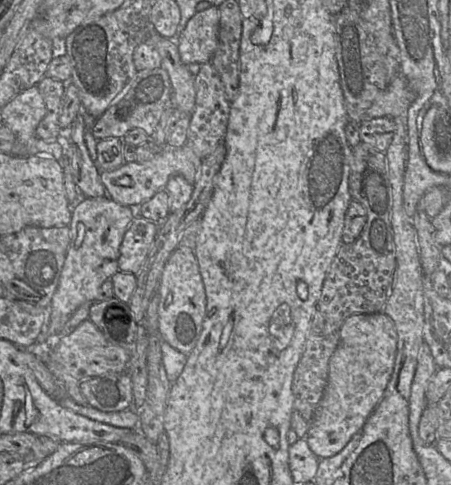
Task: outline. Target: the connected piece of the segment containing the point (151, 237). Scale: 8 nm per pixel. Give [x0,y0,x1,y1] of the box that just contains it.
[118,214,159,274]

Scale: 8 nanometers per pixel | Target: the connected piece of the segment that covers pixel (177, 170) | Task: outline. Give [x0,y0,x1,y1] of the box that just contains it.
[100,144,202,208]

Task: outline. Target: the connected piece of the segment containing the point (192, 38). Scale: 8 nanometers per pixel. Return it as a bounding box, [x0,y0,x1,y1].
[178,6,220,65]

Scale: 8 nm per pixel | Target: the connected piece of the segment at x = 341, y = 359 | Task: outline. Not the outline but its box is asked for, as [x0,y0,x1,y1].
[305,311,398,459]

